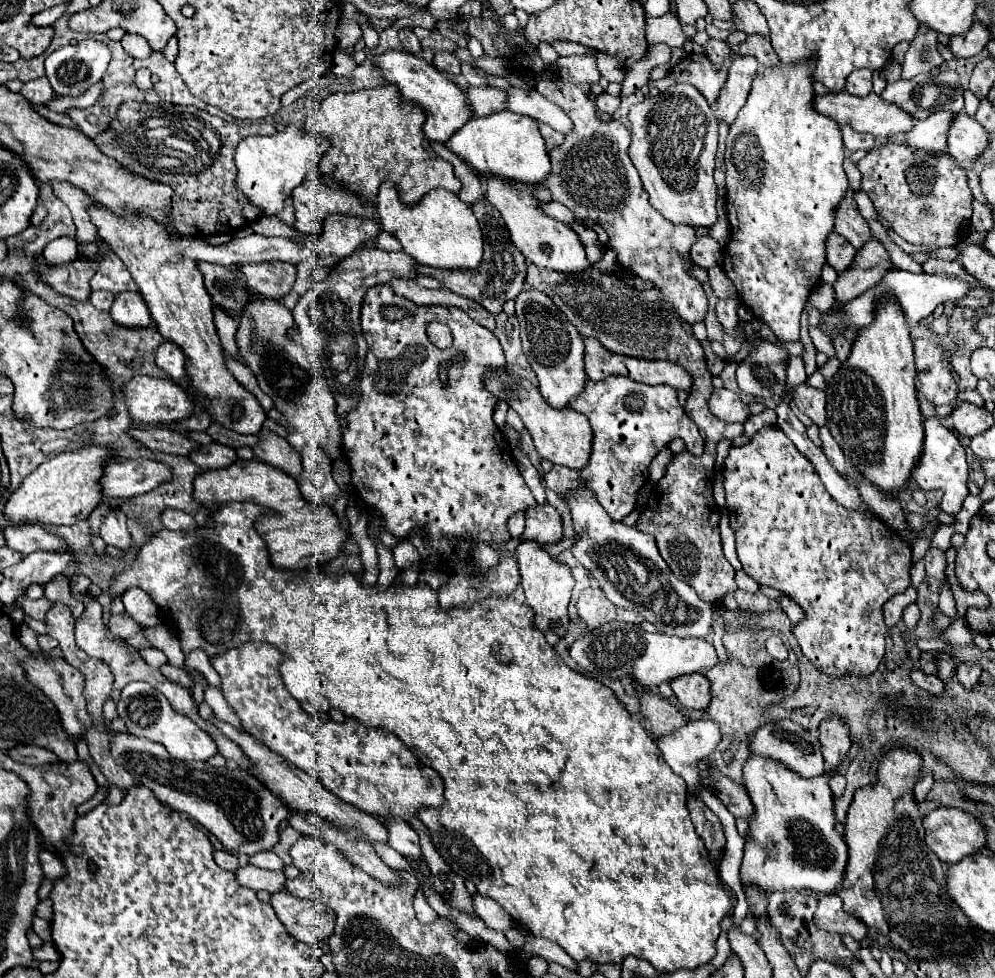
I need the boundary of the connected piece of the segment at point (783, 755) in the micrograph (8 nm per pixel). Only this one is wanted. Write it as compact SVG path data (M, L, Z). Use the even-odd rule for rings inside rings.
M769 721L763 727L759 727L751 737L749 737L749 747L755 755L769 755L771 759L777 759L789 769L797 771L799 775L805 777L819 777L825 773L825 761L821 755L821 743L817 737L813 737L807 729L793 721Z

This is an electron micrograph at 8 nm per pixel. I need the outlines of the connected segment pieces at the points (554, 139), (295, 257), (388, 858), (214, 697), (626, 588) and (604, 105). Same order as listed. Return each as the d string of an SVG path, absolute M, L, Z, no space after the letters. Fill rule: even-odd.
M539 123L539 127L541 127L541 135L543 135L543 139L545 139L545 143L547 143L547 149L549 151L553 151L553 149L557 149L561 143L563 143L563 135L561 133L557 133L555 129L549 129L547 125L543 125L543 123Z
M101 203L87 207L87 213L97 227L97 235L109 245L113 253L121 257L129 273L133 275L149 311L157 325L157 331L167 339L177 343L189 357L187 375L191 377L193 393L199 393L209 399L207 411L213 415L213 421L223 423L227 429L237 433L257 433L267 419L257 397L251 395L239 381L227 371L223 349L217 337L213 323L213 303L203 285L203 275L197 271L199 261L209 263L263 263L263 261L289 261L301 263L305 251L285 237L265 237L249 235L245 239L233 239L225 245L209 245L203 239L187 235L169 235L153 217L147 215L117 215ZM239 403L243 407L243 417L239 421L231 419L231 405Z
M377 843L377 845L375 845L375 851L377 851L377 855L379 855L379 857L389 865L389 867L405 869L405 871L413 873L411 867L409 867L409 863L405 863L405 859L403 859L401 855L397 855L397 851L393 851L387 843Z
M207 687L207 689L205 689L205 701L207 701L207 705L215 711L215 715L217 715L221 721L233 725L235 729L243 729L241 719L239 719L239 717L235 715L235 711L229 707L229 703L225 701L225 697L223 697L223 693L221 693L219 689Z
M577 487L569 491L563 501L571 511L573 529L577 533L577 541L571 547L571 553L591 573L591 577L599 581L599 587L613 605L641 613L645 619L653 621L659 631L669 635L709 635L715 605L701 601L687 583L681 583L671 573L659 555L653 535L643 533L637 527L629 527L621 521L613 521L597 503L595 493L589 487Z
M607 91L605 93L601 93L597 99L597 107L601 109L601 111L605 111L605 113L613 113L613 111L617 111L617 107L619 107L619 97L613 97L613 95L609 95Z

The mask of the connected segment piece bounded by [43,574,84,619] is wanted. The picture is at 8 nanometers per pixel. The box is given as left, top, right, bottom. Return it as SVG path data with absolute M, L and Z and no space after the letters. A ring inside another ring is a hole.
M58 574L43 587L44 596L51 602L60 602L72 608L74 618L79 619L84 607L82 603L72 597L69 585L69 581L61 574Z

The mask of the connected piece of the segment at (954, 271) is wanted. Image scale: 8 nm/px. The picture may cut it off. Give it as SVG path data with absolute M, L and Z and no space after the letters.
M929 257L921 267L923 267L925 273L931 273L931 275L957 275L961 279L969 279L969 283L973 283L973 287L979 287L979 281L975 277L971 277L957 261L943 261L943 259Z

